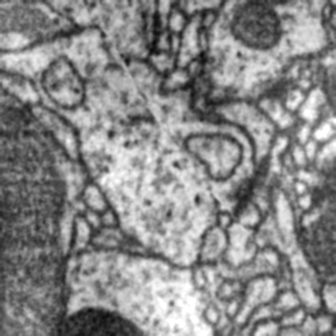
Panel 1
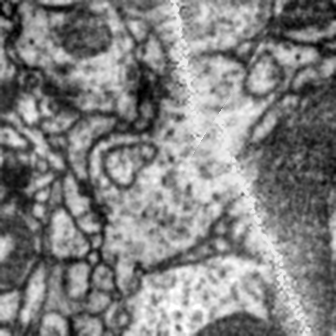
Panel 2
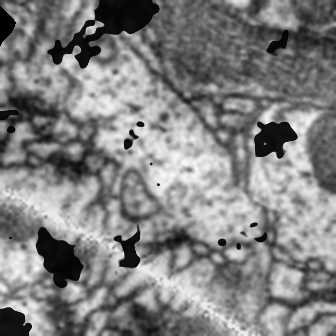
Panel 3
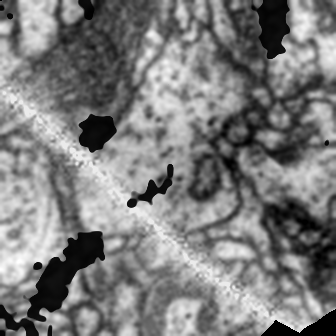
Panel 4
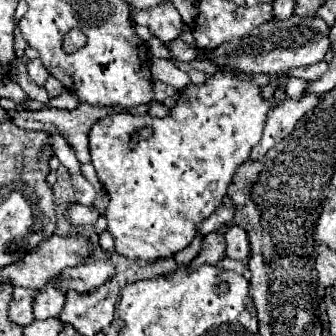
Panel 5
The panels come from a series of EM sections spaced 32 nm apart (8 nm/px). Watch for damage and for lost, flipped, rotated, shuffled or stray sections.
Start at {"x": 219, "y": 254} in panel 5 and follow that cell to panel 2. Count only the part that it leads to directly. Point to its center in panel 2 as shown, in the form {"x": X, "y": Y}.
{"x": 240, "y": 228}

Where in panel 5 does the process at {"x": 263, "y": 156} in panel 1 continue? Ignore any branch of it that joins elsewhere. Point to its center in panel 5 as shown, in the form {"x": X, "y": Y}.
{"x": 74, "y": 125}

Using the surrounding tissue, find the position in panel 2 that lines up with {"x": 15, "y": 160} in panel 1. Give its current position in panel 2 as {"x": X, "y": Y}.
{"x": 313, "y": 151}

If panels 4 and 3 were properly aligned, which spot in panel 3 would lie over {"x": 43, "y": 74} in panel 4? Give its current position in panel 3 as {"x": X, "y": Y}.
{"x": 243, "y": 37}

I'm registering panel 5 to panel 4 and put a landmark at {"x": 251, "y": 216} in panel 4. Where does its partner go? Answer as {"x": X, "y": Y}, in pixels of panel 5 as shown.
{"x": 81, "y": 115}

